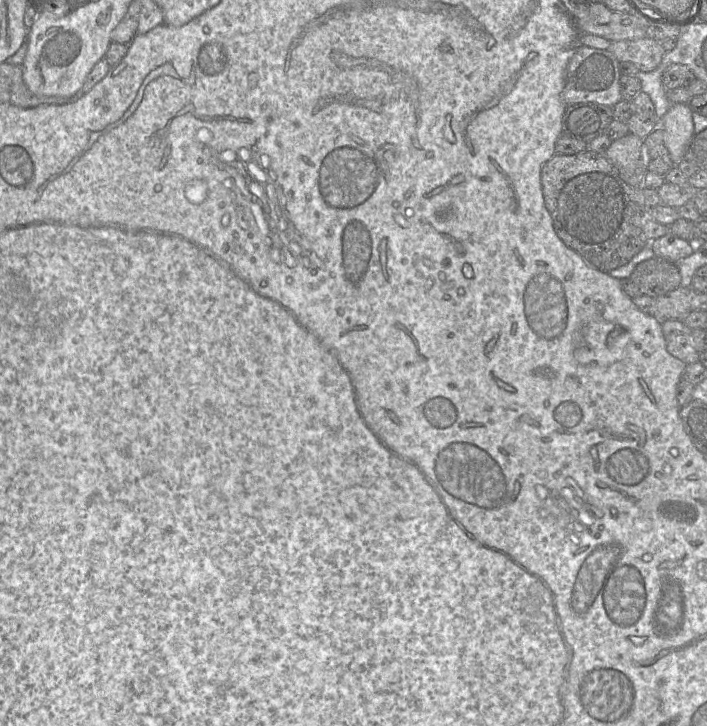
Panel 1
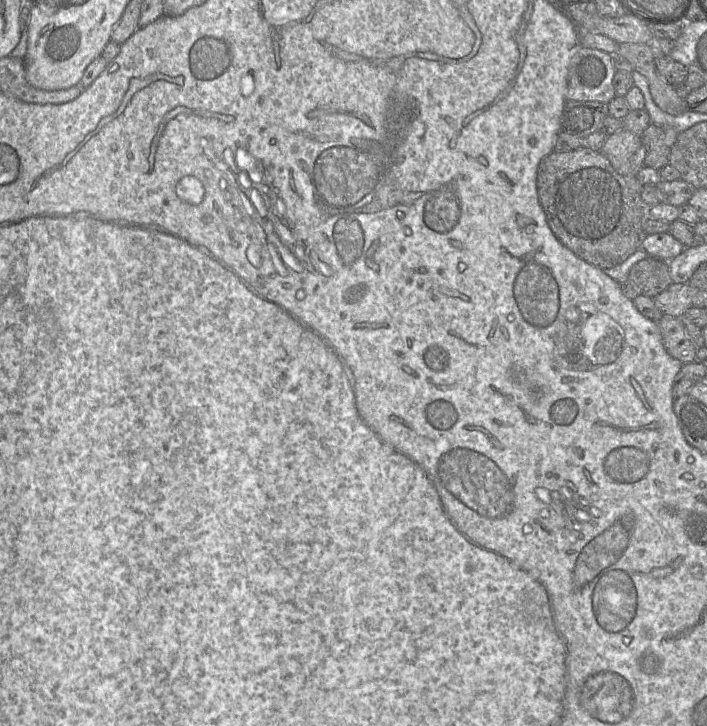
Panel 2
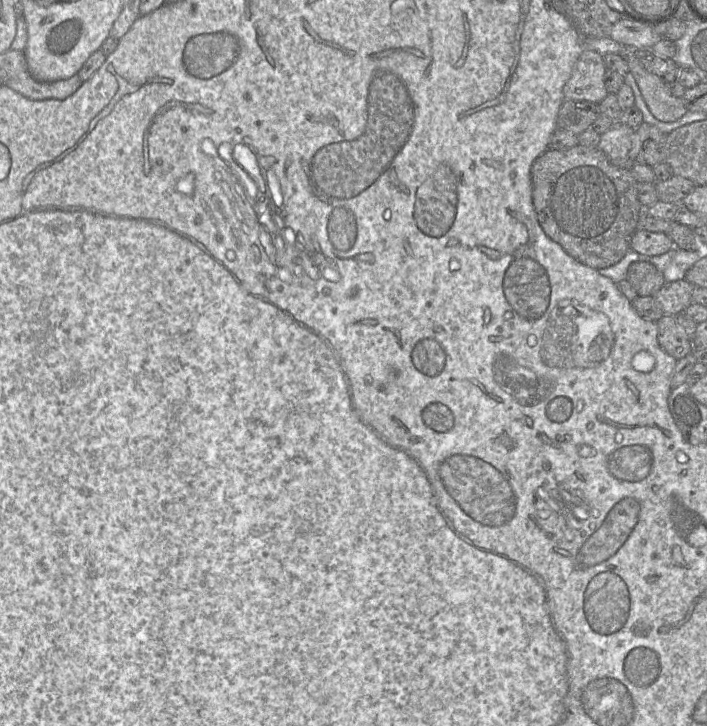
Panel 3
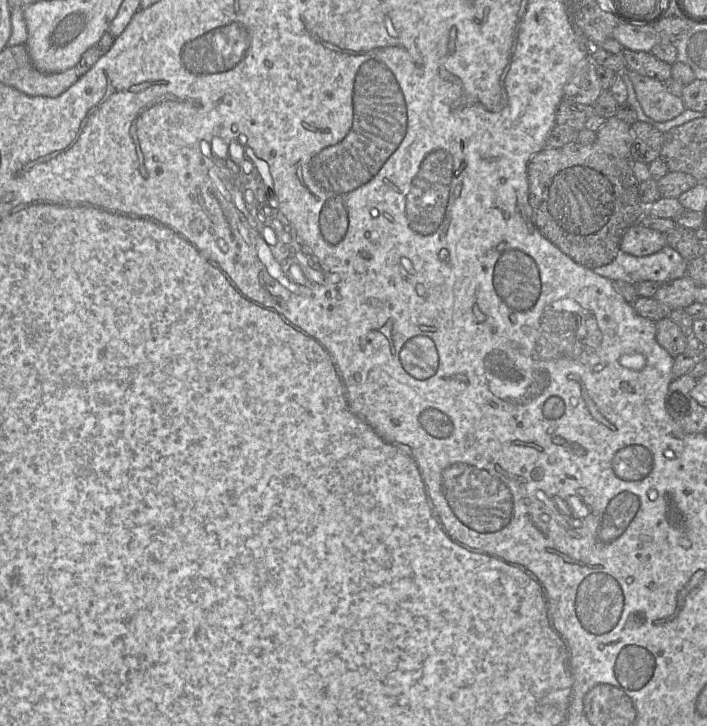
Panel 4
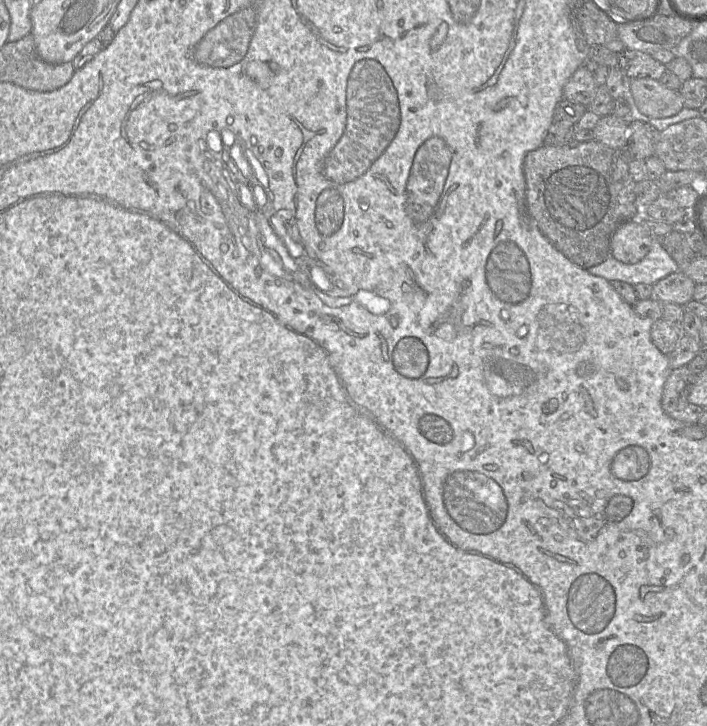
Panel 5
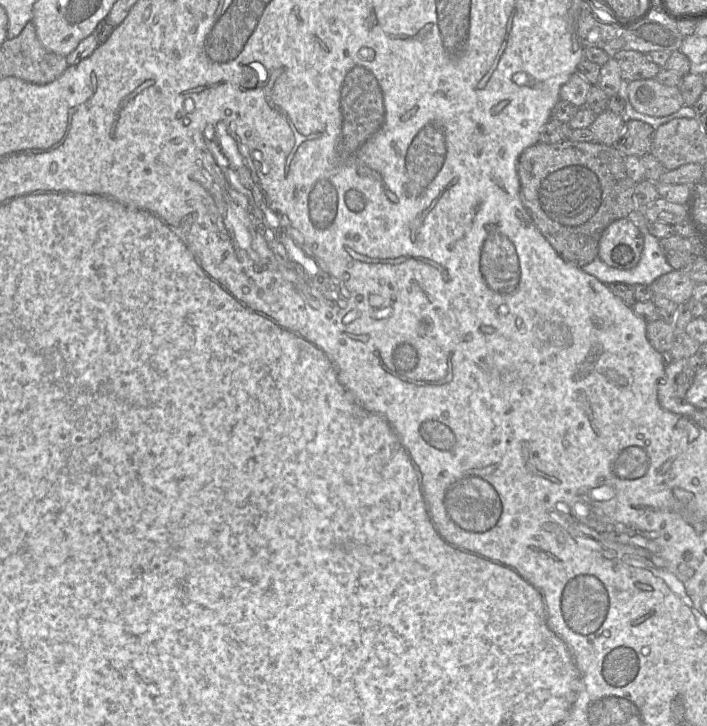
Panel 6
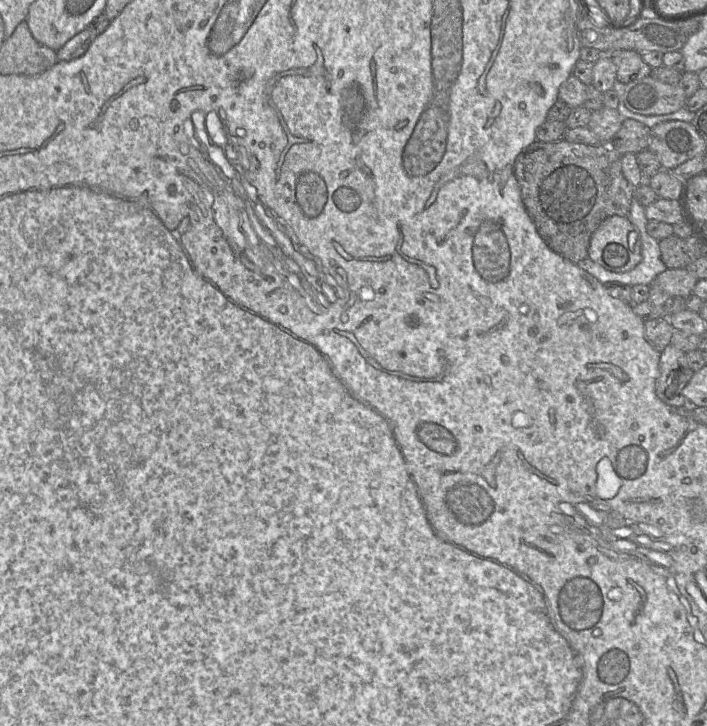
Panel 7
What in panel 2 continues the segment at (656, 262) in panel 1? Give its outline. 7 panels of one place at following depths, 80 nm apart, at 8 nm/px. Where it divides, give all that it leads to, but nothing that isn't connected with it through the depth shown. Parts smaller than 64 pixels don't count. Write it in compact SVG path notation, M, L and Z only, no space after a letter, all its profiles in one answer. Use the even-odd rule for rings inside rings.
M647 257L636 262L628 279L641 291L641 295L655 297L672 284L669 260Z

